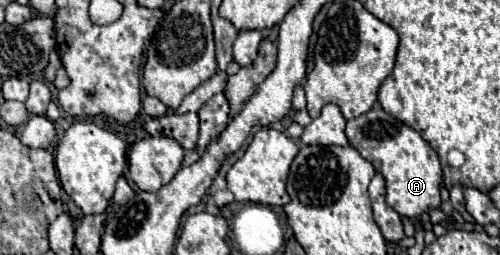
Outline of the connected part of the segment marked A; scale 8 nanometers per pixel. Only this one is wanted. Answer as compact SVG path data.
M379 102L371 108L371 112L349 120L345 134L351 146L357 148L359 154L369 160L377 172L383 174L387 186L385 198L395 212L407 218L415 218L441 206L443 172L437 152L413 128L383 112Z

